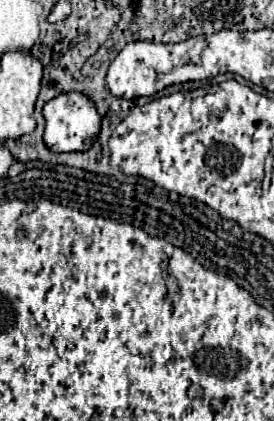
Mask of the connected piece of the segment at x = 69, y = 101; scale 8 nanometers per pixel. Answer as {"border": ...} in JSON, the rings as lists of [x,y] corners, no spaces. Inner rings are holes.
{"border":[[[80,91],[62,93],[48,101],[44,105],[44,119],[46,119],[46,131],[44,131],[44,143],[50,151],[56,153],[70,153],[70,151],[88,151],[92,143],[100,135],[100,123],[102,117],[96,111],[96,105]]]}

